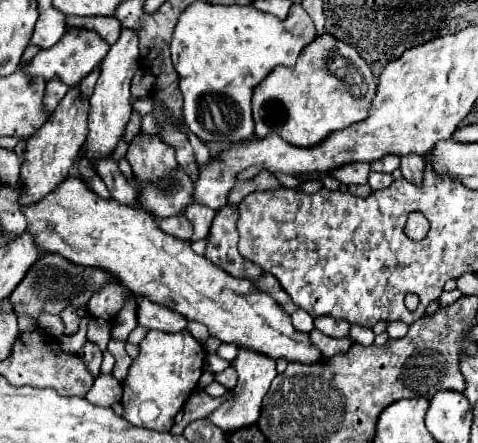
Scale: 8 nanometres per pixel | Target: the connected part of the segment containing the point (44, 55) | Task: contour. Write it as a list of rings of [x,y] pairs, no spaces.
[[[70,28],[62,38],[60,42],[56,42],[52,48],[46,48],[46,50],[40,50],[30,62],[20,62],[20,70],[24,74],[28,74],[30,78],[42,78],[44,82],[52,80],[52,78],[60,78],[60,82],[68,84],[68,86],[74,86],[78,84],[84,76],[90,74],[90,70],[94,66],[98,66],[104,56],[108,54],[108,42],[104,42],[94,30],[84,30],[84,28]]]

